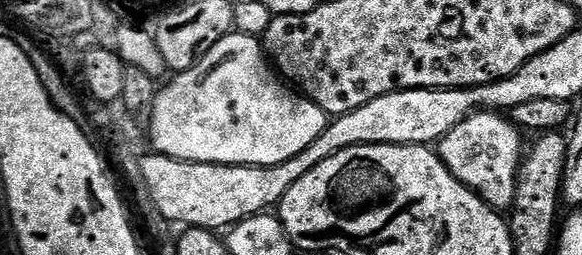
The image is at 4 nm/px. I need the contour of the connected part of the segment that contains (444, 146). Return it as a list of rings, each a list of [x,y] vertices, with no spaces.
[[[478,111],[476,115],[469,115],[451,133],[442,137],[440,143],[436,144],[435,150],[445,163],[445,168],[450,171],[456,179],[465,187],[476,191],[485,202],[498,209],[512,208],[517,197],[517,175],[521,172],[521,160],[527,143],[521,140],[522,128],[504,114],[496,111]]]

